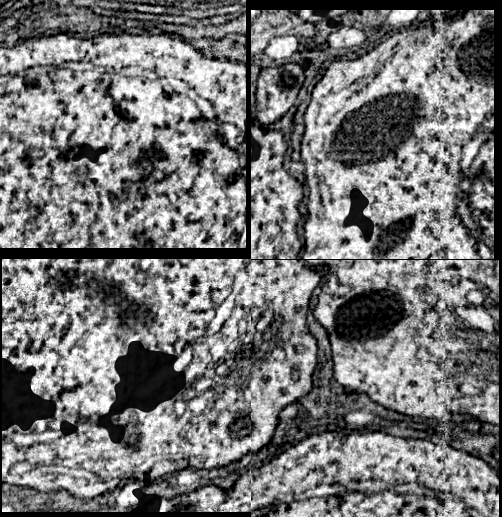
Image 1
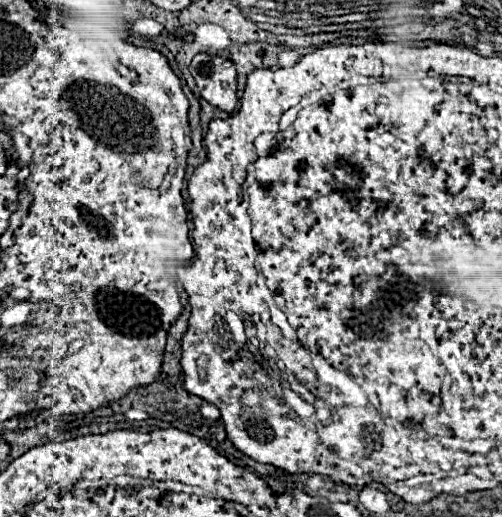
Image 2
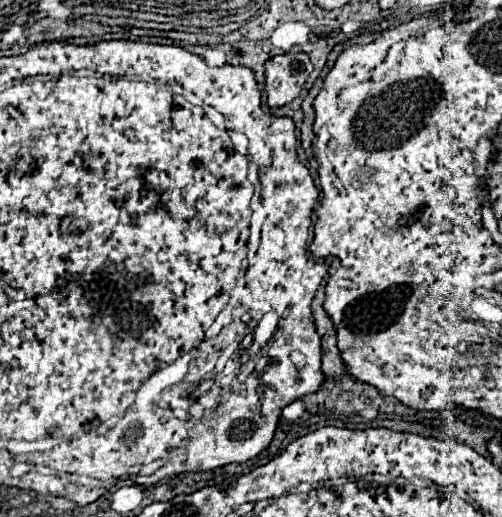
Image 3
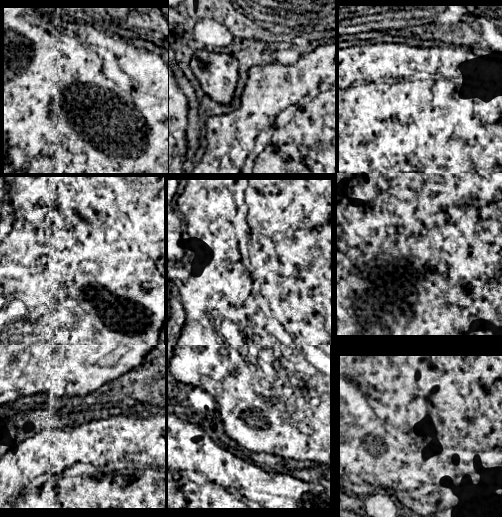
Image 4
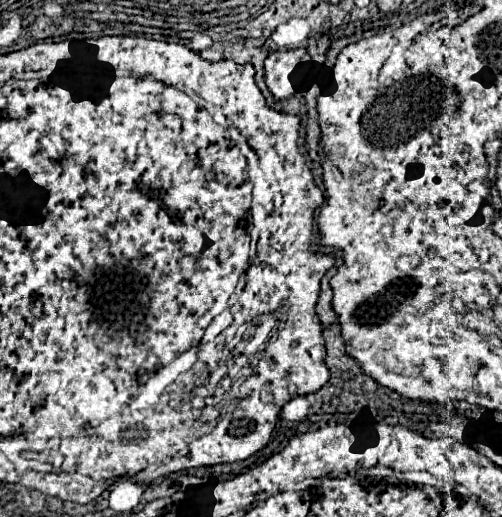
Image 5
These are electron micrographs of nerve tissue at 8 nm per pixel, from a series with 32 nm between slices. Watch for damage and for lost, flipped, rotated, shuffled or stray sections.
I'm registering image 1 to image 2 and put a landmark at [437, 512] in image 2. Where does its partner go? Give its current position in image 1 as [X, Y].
[65, 506]

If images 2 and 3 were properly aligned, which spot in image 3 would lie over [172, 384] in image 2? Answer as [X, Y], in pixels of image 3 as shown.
[329, 384]

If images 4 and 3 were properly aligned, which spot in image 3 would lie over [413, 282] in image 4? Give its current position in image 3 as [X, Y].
[90, 292]

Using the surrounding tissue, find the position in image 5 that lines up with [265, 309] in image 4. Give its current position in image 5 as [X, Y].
[232, 301]

